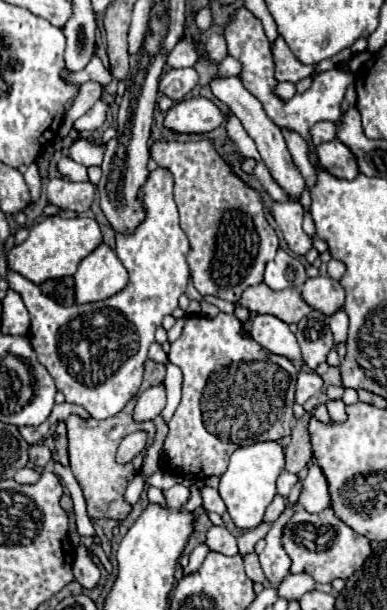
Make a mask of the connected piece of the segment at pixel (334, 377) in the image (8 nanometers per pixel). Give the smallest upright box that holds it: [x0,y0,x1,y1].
[321,366,342,391]

